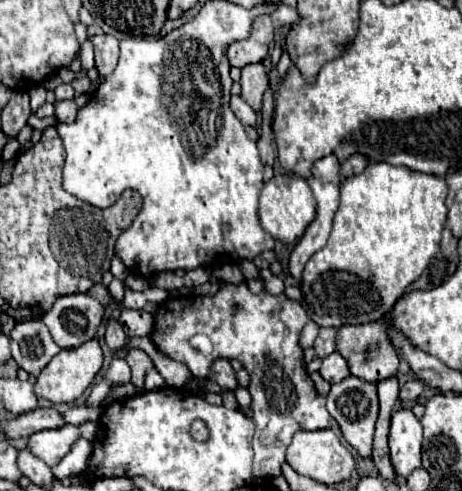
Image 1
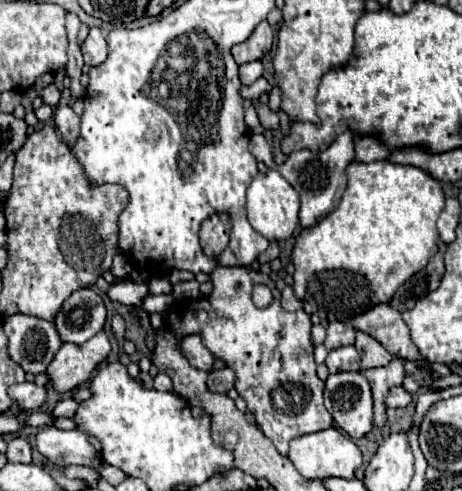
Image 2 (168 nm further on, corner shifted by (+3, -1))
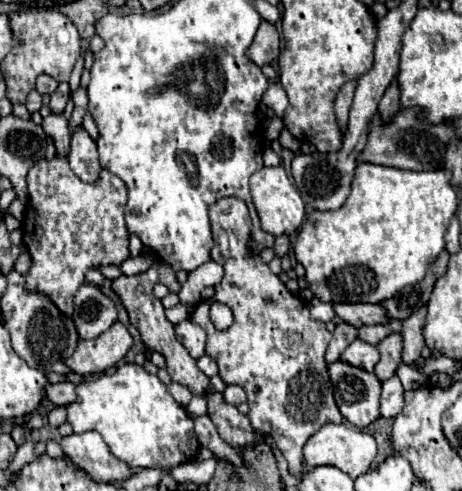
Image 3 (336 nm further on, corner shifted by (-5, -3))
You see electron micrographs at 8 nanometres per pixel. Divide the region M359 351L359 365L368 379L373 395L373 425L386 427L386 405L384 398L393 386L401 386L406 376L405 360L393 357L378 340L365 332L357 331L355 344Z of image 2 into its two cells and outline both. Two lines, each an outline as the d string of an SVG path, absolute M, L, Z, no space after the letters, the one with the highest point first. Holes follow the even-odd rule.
M357 331L353 346L359 351L359 365L361 365L362 371L386 366L393 358L393 354L390 354L378 340L365 332Z
M393 357L389 364L378 368L364 370L364 376L368 379L373 395L373 425L386 427L386 405L384 398L393 386L401 386L406 376L404 372L405 360Z

